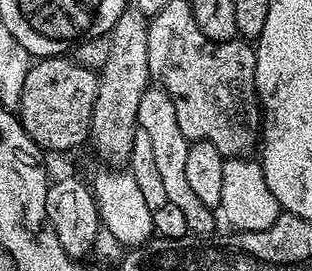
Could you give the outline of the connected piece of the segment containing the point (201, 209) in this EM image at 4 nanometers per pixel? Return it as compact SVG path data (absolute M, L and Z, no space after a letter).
M149 87L145 89L142 100L138 103L138 119L137 126L146 131L146 135L150 135L150 143L154 146L154 160L158 166L158 172L162 178L162 184L166 191L166 199L170 203L174 203L174 207L179 207L183 217L186 219L186 227L189 234L192 235L208 235L213 232L212 229L216 225L213 210L206 207L206 203L202 203L202 199L198 199L198 195L194 195L194 191L190 191L190 182L186 179L186 151L190 142L182 135L182 127L178 127L178 115L174 112L174 103L170 99L170 95L165 89L159 87Z

